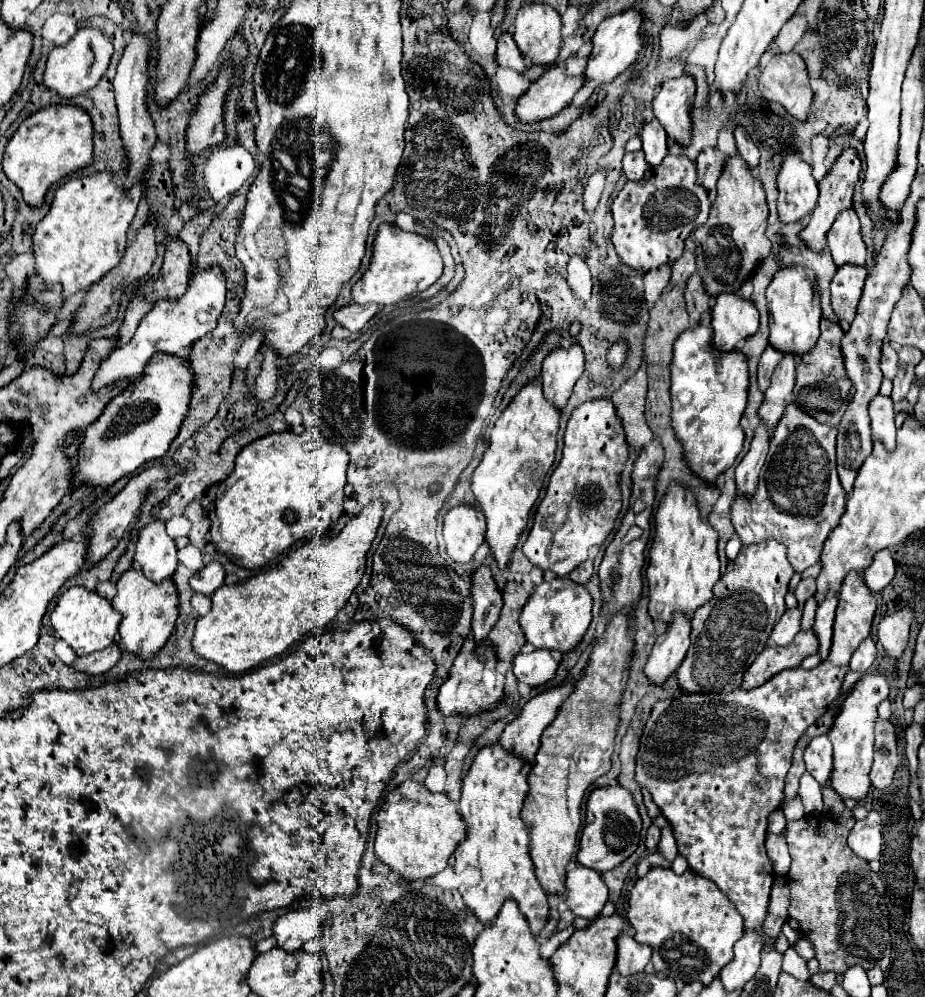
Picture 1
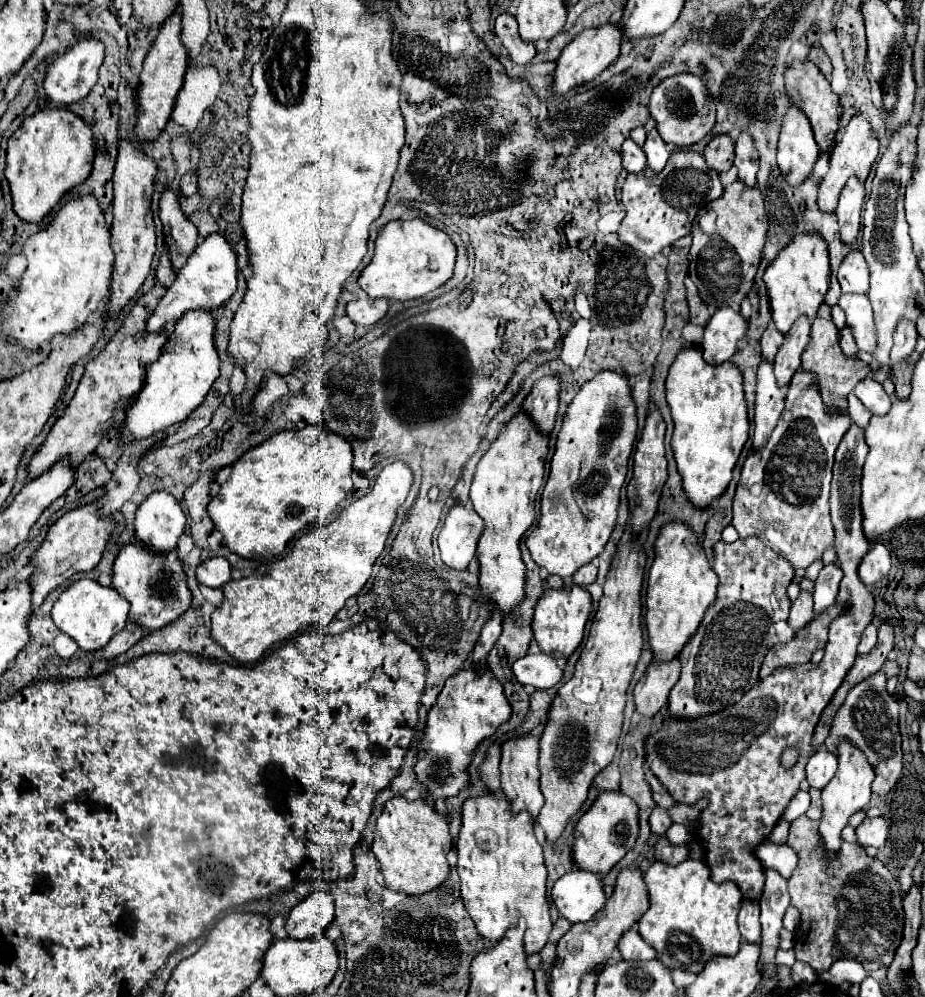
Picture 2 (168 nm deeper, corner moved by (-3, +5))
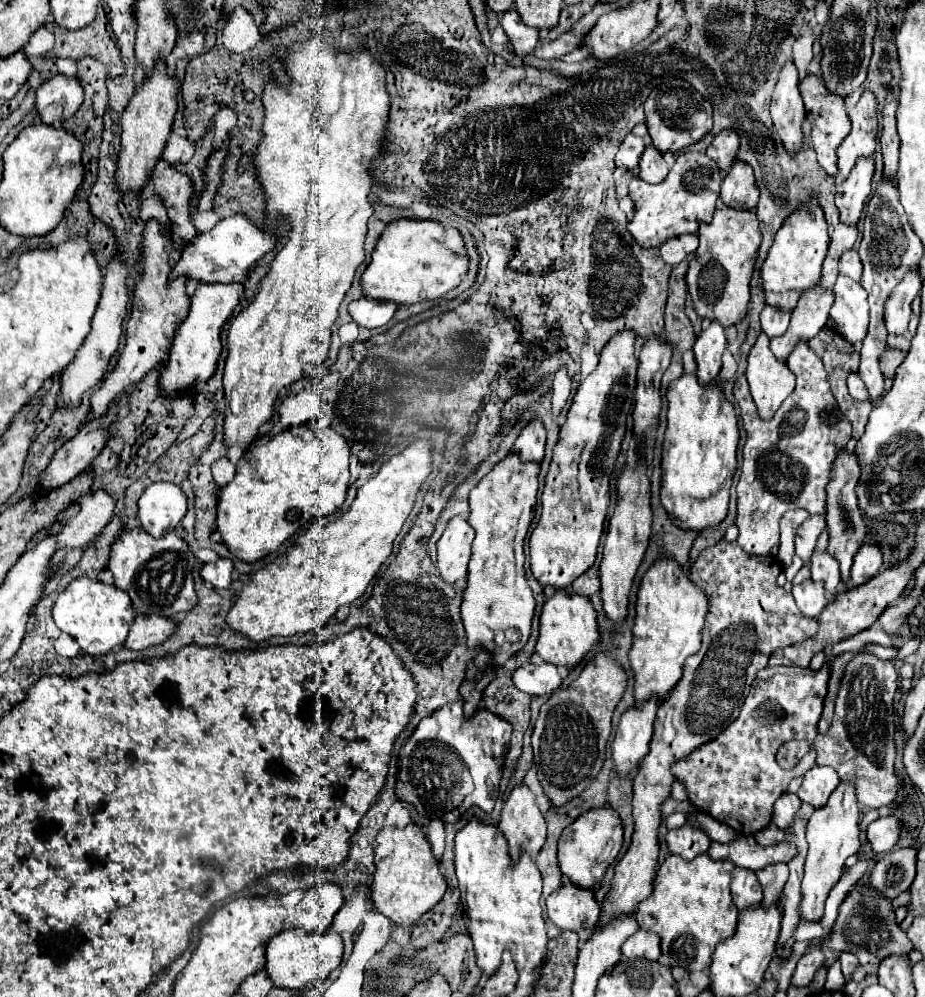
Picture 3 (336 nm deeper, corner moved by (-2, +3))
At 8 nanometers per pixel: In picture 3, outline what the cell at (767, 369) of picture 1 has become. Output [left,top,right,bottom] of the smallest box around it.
[760,304,790,338]

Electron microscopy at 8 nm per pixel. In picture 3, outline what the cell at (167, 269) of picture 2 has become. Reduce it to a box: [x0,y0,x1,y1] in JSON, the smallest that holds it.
[142,196,170,230]

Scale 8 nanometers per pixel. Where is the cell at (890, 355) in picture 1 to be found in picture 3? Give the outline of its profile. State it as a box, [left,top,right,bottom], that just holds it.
[830,274,868,344]

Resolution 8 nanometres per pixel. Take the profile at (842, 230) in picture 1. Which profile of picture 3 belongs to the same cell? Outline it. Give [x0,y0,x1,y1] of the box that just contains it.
[836,158,874,226]

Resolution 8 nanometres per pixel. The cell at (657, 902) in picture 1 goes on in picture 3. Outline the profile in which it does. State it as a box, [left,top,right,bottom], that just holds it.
[636,854,738,972]

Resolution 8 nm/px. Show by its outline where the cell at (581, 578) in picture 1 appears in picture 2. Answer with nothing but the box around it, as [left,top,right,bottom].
[573,562,597,588]

